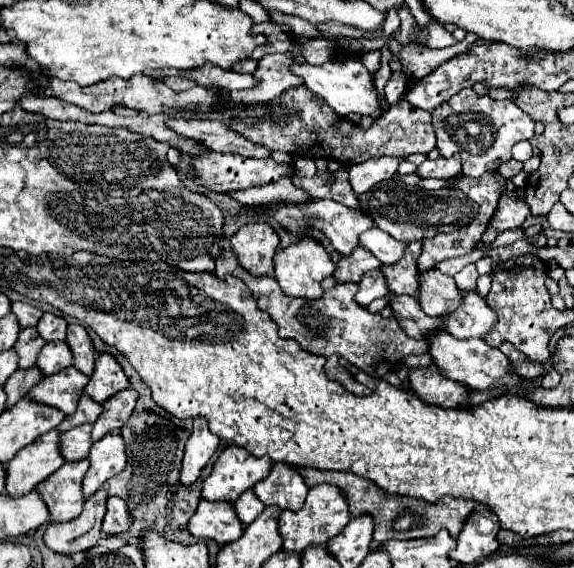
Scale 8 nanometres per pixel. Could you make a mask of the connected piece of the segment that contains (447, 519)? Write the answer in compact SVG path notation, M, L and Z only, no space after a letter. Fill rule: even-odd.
M298 469L308 483L308 487L318 483L332 483L338 485L348 501L350 501L350 515L356 517L360 513L370 513L374 517L376 529L374 529L374 541L386 543L390 539L418 539L418 537L432 537L440 529L448 529L452 537L458 537L462 531L462 525L466 519L478 509L478 501L466 501L466 499L454 499L454 497L442 497L438 503L428 503L422 499L412 497L398 497L382 493L382 489L364 477L358 477L354 473L338 473L338 471L318 471L318 469Z

